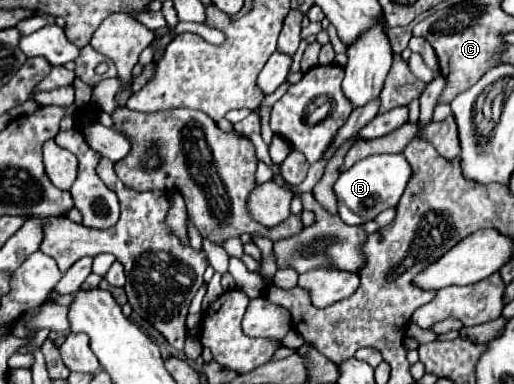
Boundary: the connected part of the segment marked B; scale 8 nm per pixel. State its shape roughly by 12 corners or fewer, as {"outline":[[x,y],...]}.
{"outline":[[402,153],[372,155],[336,185],[348,225],[396,207],[412,177]]}

